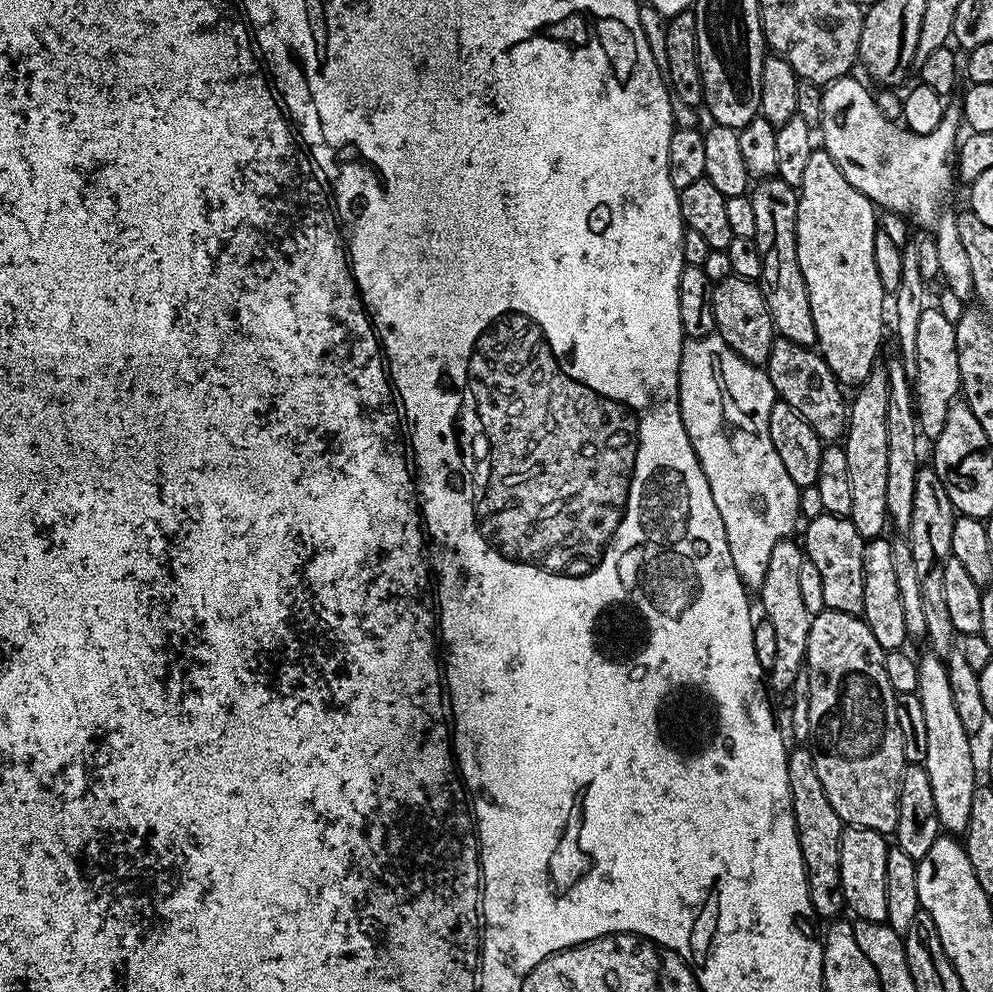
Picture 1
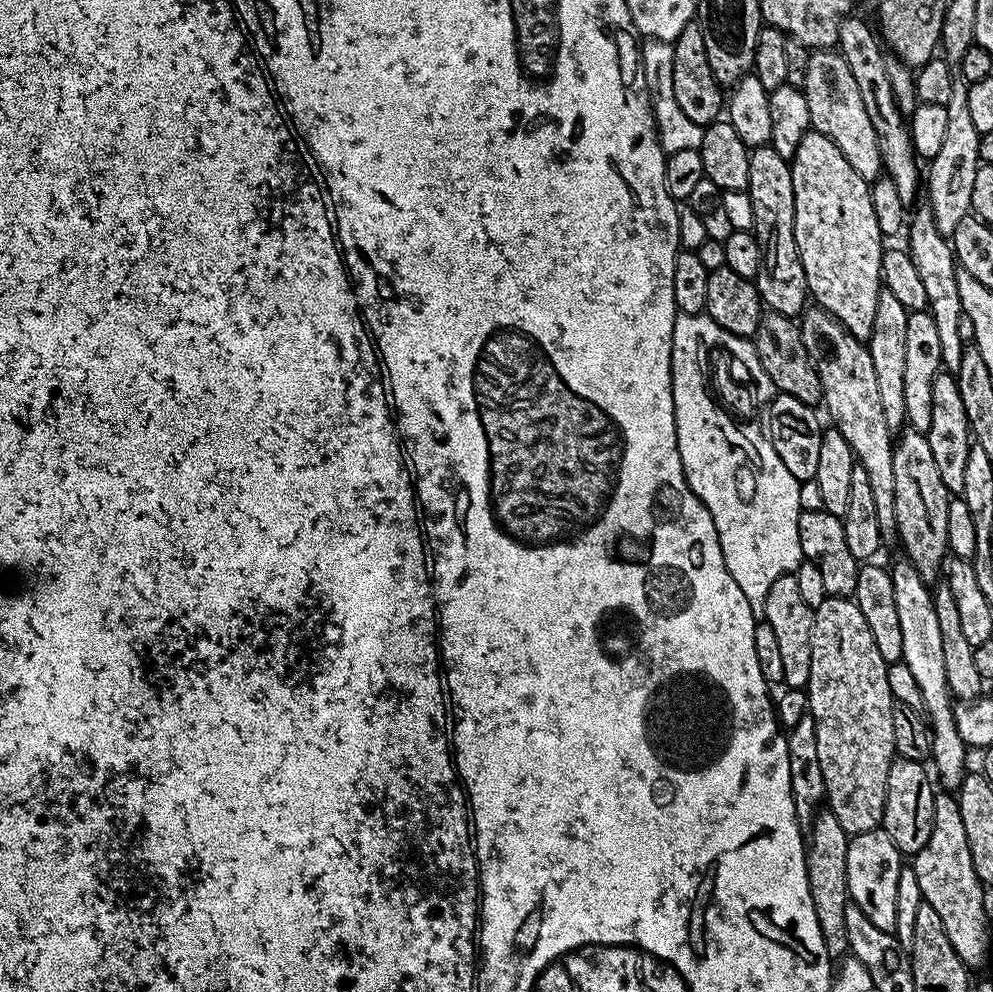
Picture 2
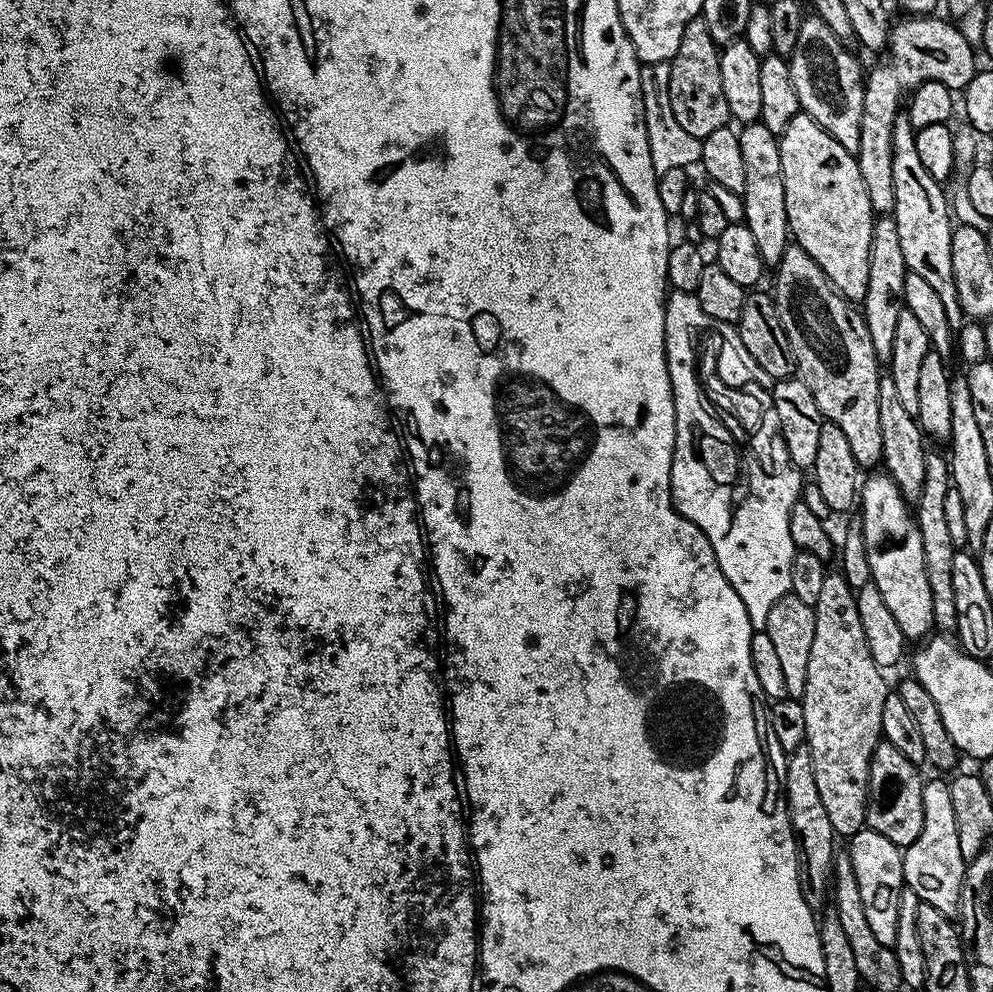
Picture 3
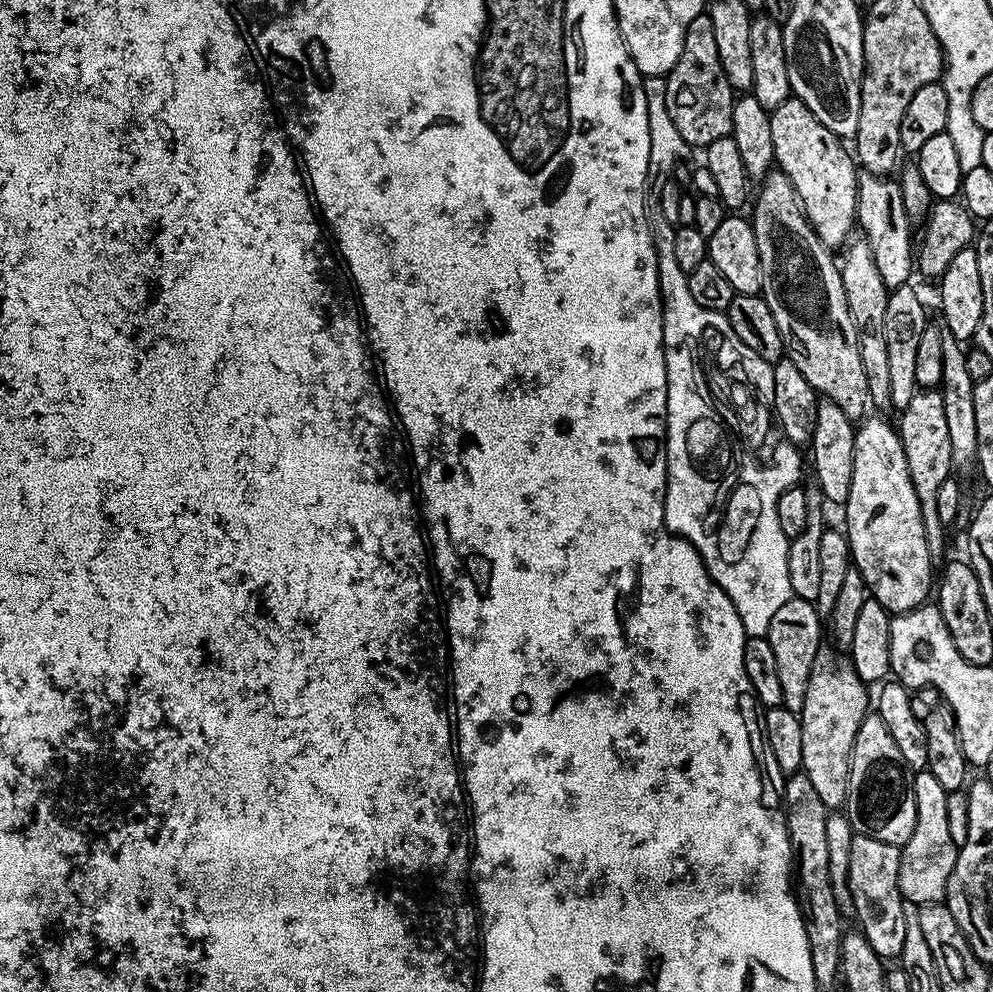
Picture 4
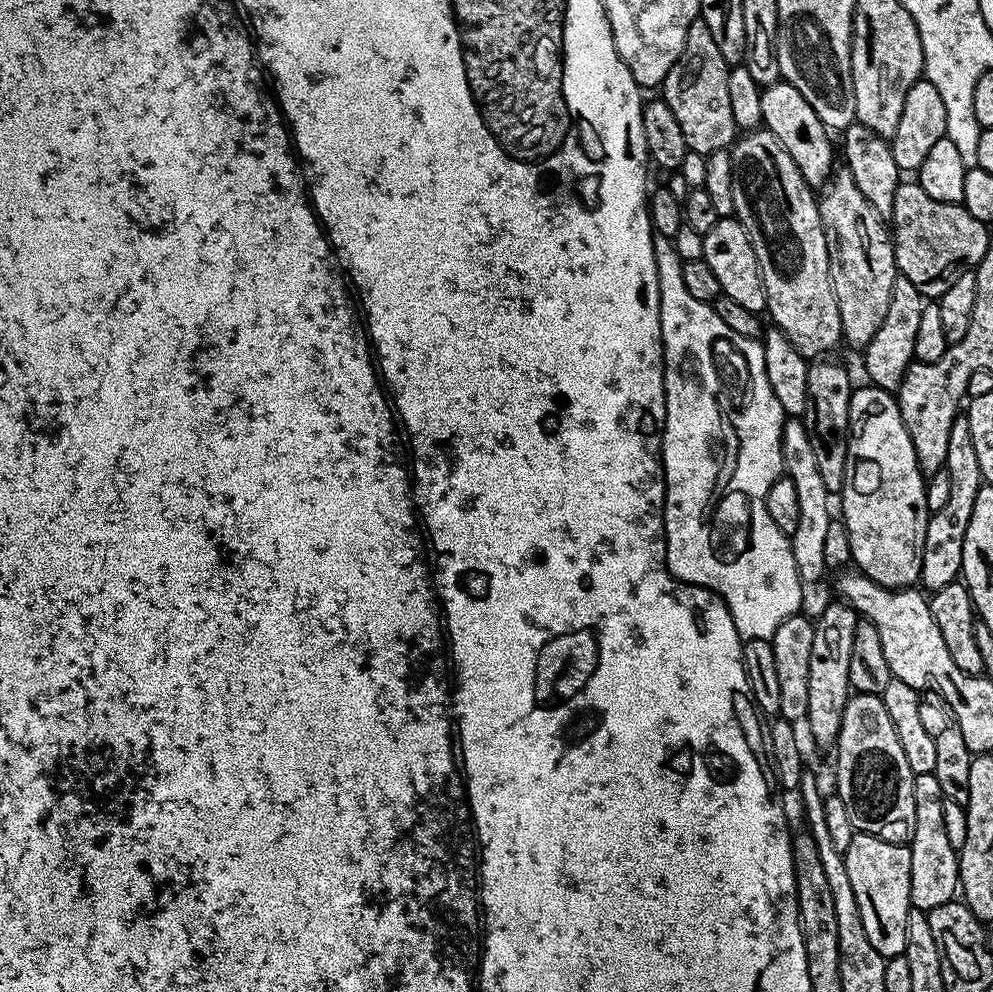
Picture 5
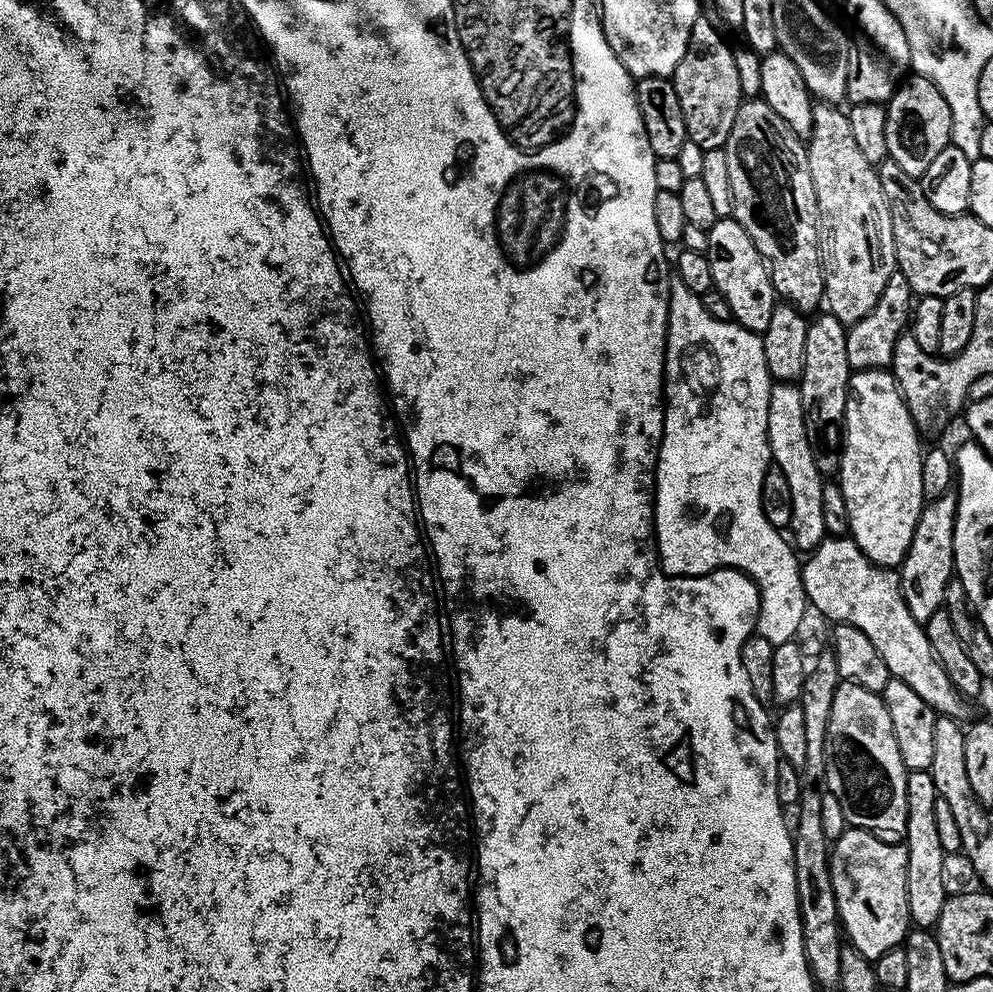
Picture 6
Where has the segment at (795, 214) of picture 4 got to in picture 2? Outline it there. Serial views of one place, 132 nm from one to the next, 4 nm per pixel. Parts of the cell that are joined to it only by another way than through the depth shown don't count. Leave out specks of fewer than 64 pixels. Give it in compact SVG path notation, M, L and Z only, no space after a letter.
M819 306L805 307L799 317L800 333L802 342L812 359L812 365L816 367L818 378L822 382L824 391L823 407L828 407L832 415L831 423L850 442L850 450L856 455L856 463L862 470L866 470L866 479L870 482L870 490L874 497L874 507L878 513L878 530L881 541L885 545L896 544L898 540L897 526L894 510L894 433L886 426L886 414L882 414L882 401L878 395L878 381L874 374L874 362L870 362L868 345L865 341L854 338L839 320L829 314L826 309Z

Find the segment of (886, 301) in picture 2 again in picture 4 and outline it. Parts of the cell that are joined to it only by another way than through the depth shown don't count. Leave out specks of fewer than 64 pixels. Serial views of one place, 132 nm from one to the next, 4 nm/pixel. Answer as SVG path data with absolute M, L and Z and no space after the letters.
M861 171L856 186L856 222L859 231L865 232L861 233L874 254L874 266L878 266L878 274L882 274L885 286L891 290L909 283L913 279L912 272L914 276L914 224L902 202L899 179Z

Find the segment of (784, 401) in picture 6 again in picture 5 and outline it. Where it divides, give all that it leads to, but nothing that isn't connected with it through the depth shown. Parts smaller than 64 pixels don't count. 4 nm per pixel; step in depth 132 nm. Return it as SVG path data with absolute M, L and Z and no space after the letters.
M785 419L782 454L784 455L784 472L794 482L798 493L798 530L794 530L790 538L794 550L794 566L798 566L801 581L811 586L826 575L824 552L826 526L830 526L834 516L833 513L828 513L830 494L826 490L826 482L822 482L822 474L818 470L818 458L814 458L809 425L803 419Z

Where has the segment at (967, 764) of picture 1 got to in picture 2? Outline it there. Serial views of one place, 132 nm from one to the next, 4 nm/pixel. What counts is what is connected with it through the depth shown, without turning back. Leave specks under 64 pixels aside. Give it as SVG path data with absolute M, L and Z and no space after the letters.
M909 562L891 565L890 571L894 586L894 607L898 610L898 627L902 629L902 663L910 666L914 679L918 681L918 690L922 690L923 715L926 717L932 738L930 764L934 772L936 767L935 775L938 780L940 775L941 782L948 787L945 789L955 790L960 787L966 775L966 745L962 734L958 734L954 697L946 682L942 633L938 627L938 614L934 614L932 592Z

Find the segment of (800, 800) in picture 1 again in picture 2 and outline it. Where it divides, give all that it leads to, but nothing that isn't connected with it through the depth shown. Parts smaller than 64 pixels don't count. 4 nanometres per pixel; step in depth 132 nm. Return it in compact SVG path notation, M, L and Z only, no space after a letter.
M821 810L806 832L806 874L810 886L810 899L814 901L814 914L818 914L818 927L822 929L822 942L826 942L829 956L840 958L848 952L846 938L846 906L850 902L846 882L846 850L850 837L842 830L838 818L831 810Z

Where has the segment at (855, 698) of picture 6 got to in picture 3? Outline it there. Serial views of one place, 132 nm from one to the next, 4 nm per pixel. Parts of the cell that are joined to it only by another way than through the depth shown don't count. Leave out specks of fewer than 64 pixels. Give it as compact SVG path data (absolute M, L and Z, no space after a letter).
M886 742L874 750L870 762L868 779L868 809L864 819L867 827L873 828L882 838L890 838L900 849L909 848L922 834L922 790L925 777L920 776L921 769L912 764Z

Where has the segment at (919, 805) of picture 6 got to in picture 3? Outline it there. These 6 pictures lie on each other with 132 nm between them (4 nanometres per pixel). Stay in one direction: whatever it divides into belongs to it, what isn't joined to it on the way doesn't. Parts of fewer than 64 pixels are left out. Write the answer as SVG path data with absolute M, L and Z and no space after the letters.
M928 778L924 782L924 789L922 790L922 834L918 834L914 843L909 848L903 849L902 852L904 883L907 888L914 890L914 894L918 894L921 904L938 906L938 910L942 910L942 914L955 917L960 911L960 891L964 881L966 861L962 858L962 849L958 847L958 826L954 819L954 805L950 798L948 780L936 779L940 780Z

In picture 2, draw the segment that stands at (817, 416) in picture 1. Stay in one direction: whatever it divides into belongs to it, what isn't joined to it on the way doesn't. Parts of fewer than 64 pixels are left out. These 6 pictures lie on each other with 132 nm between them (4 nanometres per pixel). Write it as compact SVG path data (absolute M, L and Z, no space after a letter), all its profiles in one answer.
M765 311L758 322L758 330L754 337L756 357L762 362L762 370L770 378L773 389L777 393L798 398L798 402L819 405L824 399L822 382L812 365L810 354L802 342L800 325L791 316L783 316L777 312Z

